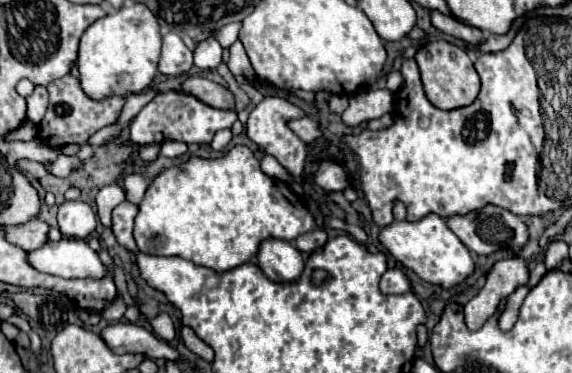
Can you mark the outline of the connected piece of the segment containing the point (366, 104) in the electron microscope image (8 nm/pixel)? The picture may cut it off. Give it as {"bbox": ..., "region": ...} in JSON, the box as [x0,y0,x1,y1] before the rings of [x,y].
{"bbox":[341,90,393,128],"region":[[[363,90],[349,98],[349,108],[341,114],[343,124],[357,128],[363,122],[377,120],[393,110],[393,92],[389,90]]]}

